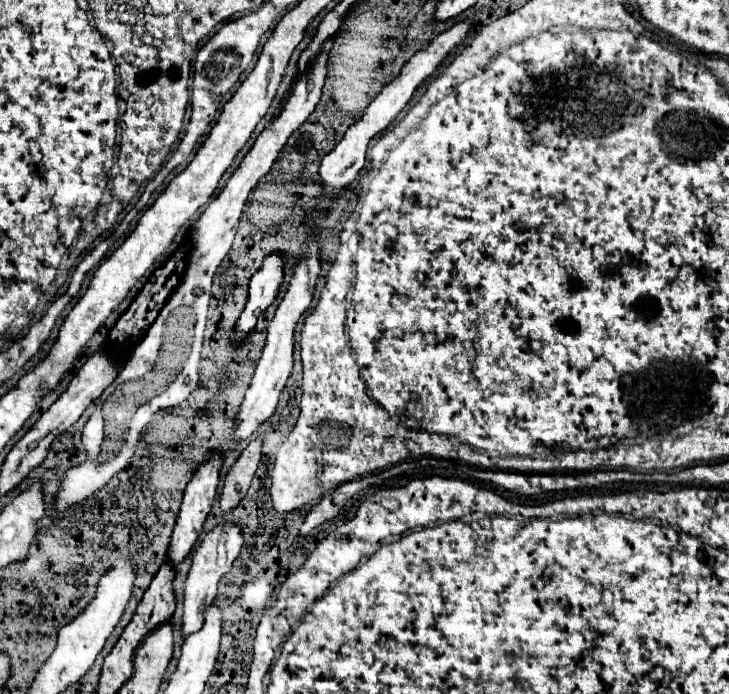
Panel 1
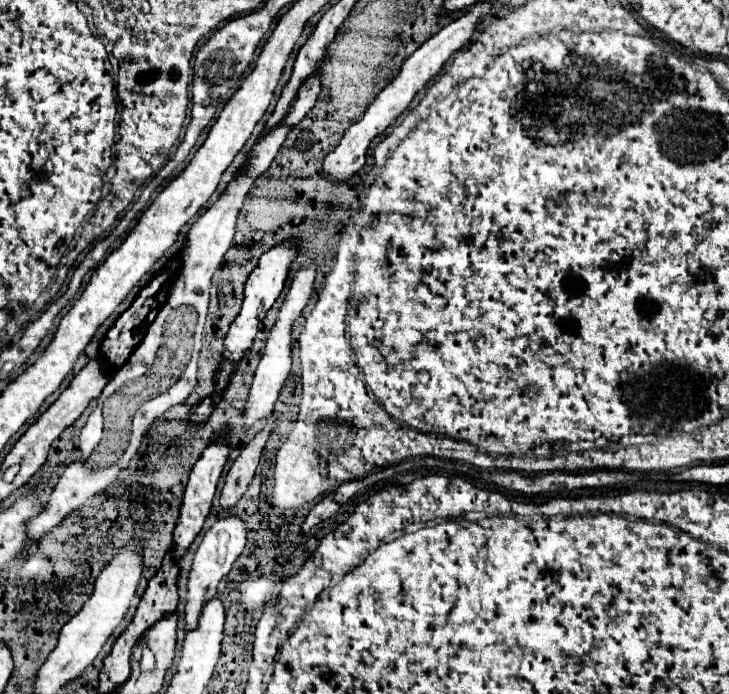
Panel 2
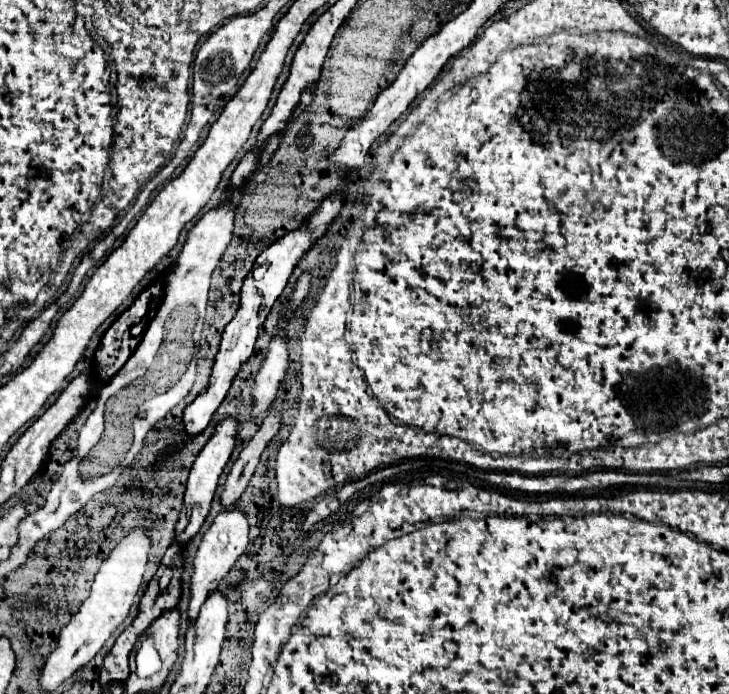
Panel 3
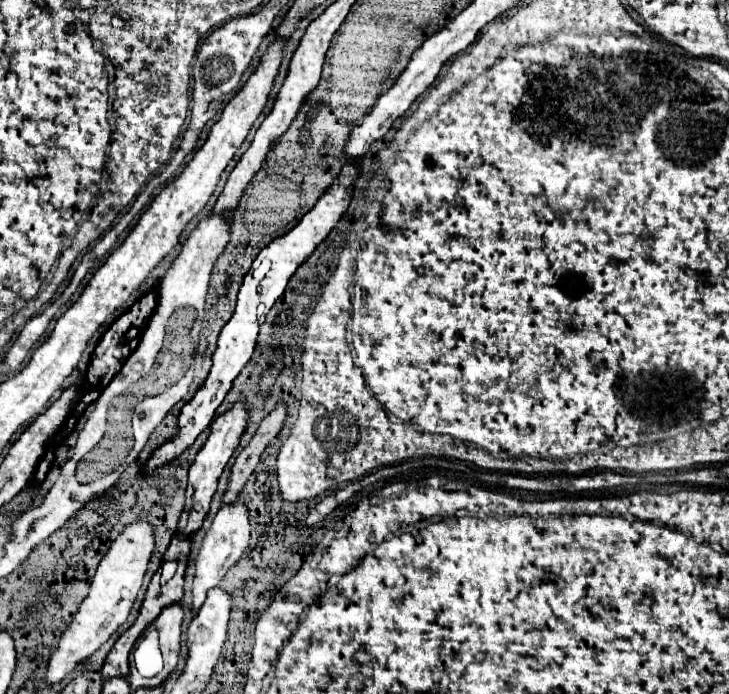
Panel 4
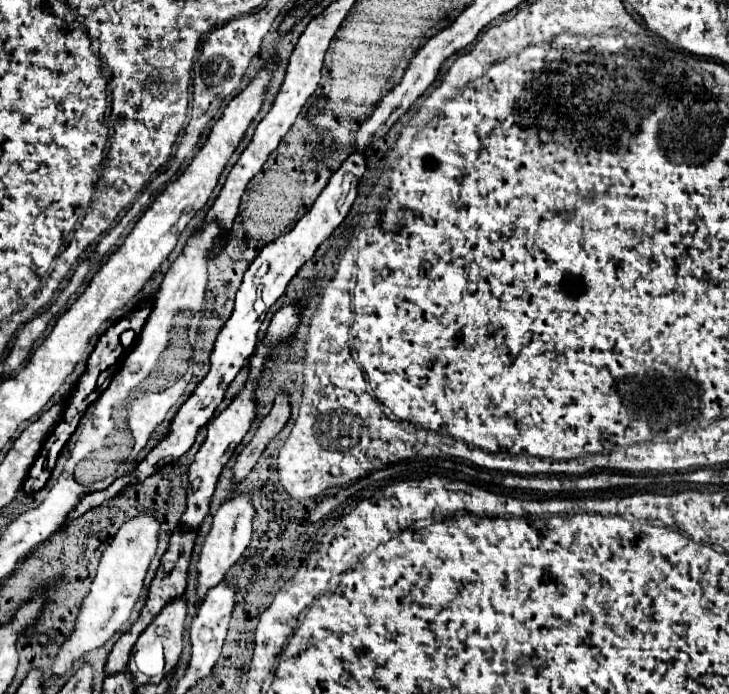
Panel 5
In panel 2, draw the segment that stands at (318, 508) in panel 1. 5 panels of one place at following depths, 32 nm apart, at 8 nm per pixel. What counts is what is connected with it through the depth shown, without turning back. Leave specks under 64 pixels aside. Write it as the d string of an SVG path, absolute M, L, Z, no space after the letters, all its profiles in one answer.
M330 494L326 498L322 498L306 516L304 524L302 524L302 532L310 532L312 526L316 526L318 522L323 522L337 514L340 509L340 502Z

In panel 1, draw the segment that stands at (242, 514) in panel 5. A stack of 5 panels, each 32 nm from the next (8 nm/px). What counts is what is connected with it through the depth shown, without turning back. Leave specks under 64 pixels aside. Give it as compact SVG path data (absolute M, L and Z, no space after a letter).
M238 522L216 524L216 528L212 528L204 536L202 544L194 552L192 568L190 568L188 580L186 580L186 598L184 598L184 616L182 616L182 634L184 636L200 630L200 624L204 622L204 608L216 598L218 582L232 568L234 560L242 552L242 546L244 546L244 532Z

